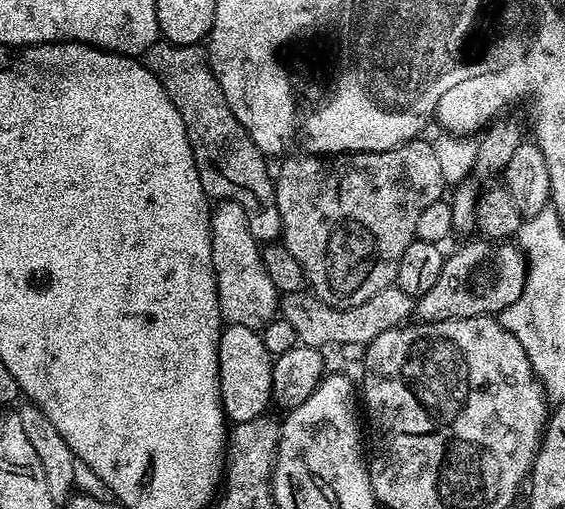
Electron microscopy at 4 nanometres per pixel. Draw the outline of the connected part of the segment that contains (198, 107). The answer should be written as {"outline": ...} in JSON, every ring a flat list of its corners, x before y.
{"outline":[[159,40,151,49,146,50,143,61,150,72,163,84,167,96,171,96,171,104,179,108,179,116,183,116,183,124,189,133,189,143,195,156,195,168,199,172,199,180,203,184,210,199,228,199,237,202,251,216,254,227,260,228,260,237,273,240,278,237,281,217,277,211,275,178,266,155,247,136,247,132,235,120,227,100,223,96,223,88,219,88,217,78,209,67,208,53,200,45,180,46,174,42]]}

